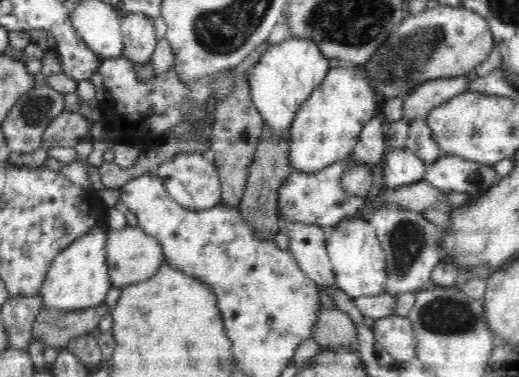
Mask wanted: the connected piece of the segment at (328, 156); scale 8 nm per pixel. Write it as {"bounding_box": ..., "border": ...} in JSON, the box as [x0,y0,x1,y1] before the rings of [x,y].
{"bounding_box":[287,63,381,173],"border":[[[342,63],[337,68],[330,68],[322,84],[297,110],[287,138],[290,167],[296,173],[318,173],[336,162],[349,160],[364,124],[380,114],[381,106],[373,93],[373,86],[357,72],[360,67]]]}

